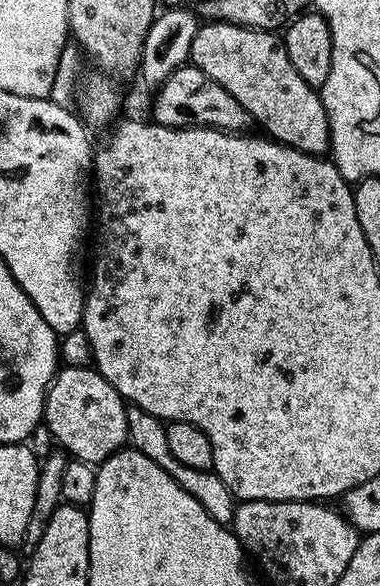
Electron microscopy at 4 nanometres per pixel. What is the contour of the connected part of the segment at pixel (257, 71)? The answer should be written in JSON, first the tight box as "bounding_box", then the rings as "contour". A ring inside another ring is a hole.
{"bounding_box":[190,22,331,156],"contour":[[[204,22],[194,34],[190,60],[206,75],[214,78],[214,82],[218,82],[218,86],[222,86],[226,94],[234,97],[238,101],[238,106],[242,106],[242,110],[246,110],[255,123],[257,120],[271,139],[279,140],[280,143],[302,150],[311,156],[324,156],[329,151],[331,130],[328,125],[327,111],[323,108],[321,93],[311,88],[302,78],[302,74],[294,70],[290,62],[290,54],[286,54],[284,41],[279,35],[233,24]]]}

